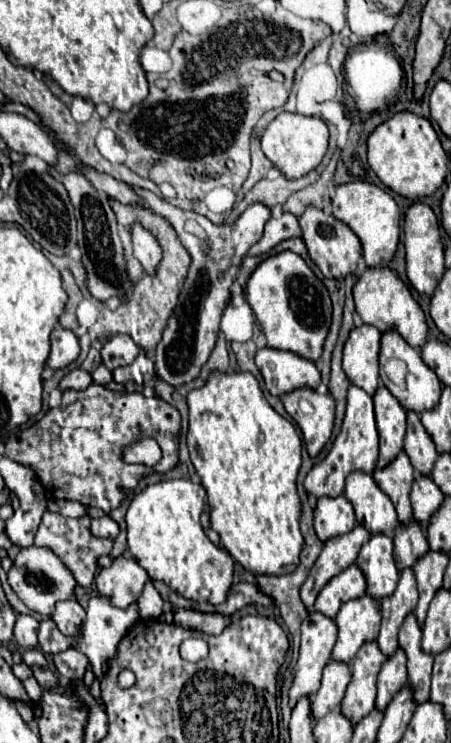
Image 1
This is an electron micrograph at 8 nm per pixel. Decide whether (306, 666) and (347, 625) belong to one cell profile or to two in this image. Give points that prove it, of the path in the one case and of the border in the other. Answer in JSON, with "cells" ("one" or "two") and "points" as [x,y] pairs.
{"cells":"two","points":[[331,659],[332,650],[336,645],[337,638],[337,626],[336,622],[334,622],[334,619]]}

